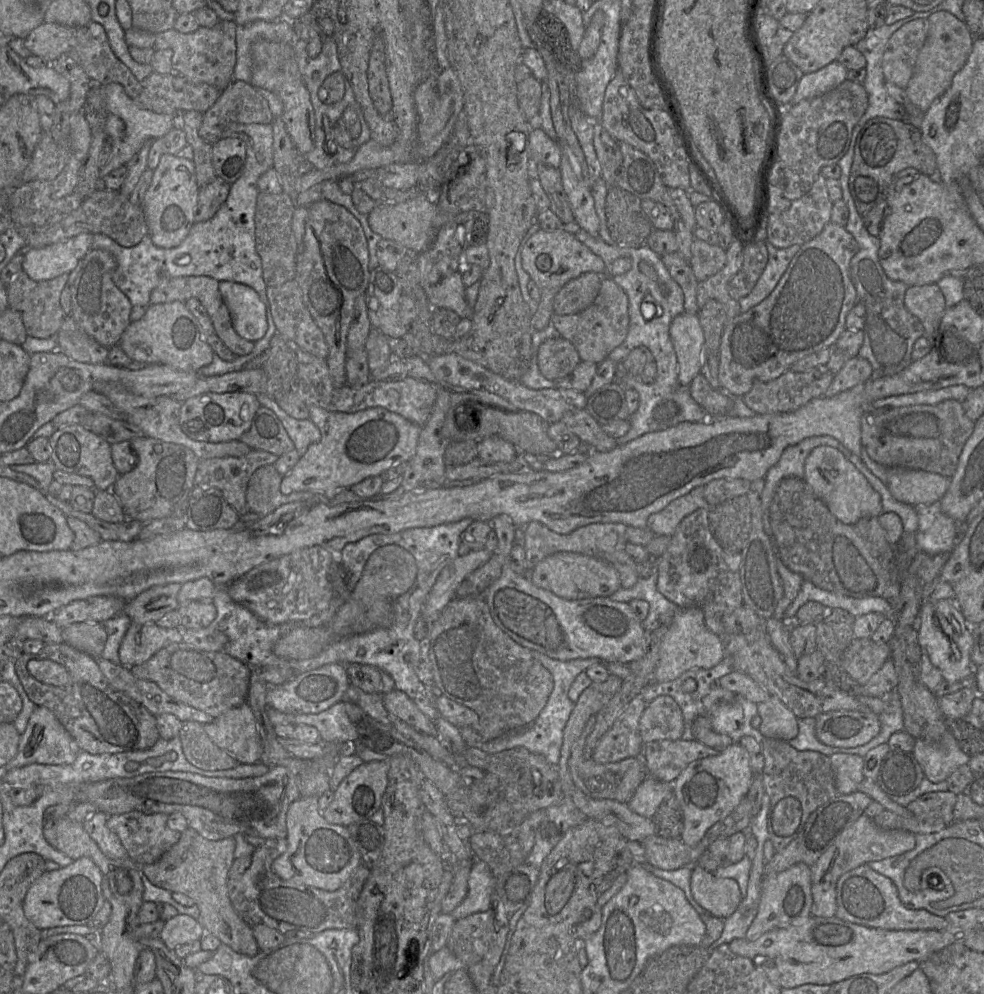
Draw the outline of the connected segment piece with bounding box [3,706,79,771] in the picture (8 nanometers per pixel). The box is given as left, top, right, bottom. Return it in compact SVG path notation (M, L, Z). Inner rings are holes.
M37 706L29 717L24 733L20 734L18 751L14 759L9 761L3 770L20 768L30 764L61 765L75 761L79 749L51 710L43 706Z

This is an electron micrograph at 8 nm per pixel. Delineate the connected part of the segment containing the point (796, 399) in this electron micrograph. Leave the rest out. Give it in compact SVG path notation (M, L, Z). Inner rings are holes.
M817 366L804 372L785 371L779 377L762 383L755 383L742 396L746 406L756 414L775 414L794 411L810 400L823 396L832 382L833 373L826 366Z

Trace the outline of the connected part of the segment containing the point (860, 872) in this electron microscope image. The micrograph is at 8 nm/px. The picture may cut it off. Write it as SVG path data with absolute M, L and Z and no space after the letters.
M869 865L858 866L839 878L835 917L863 927L888 931L934 931L947 927L947 921L943 917L926 910L907 909L900 901L893 882L872 870Z

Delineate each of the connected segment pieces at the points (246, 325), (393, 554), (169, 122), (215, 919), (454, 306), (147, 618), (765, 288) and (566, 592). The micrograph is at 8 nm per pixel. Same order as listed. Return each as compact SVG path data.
M220 281L219 292L227 305L236 333L256 342L267 331L265 304L251 287L232 281Z
M464 518L457 522L410 528L394 534L373 534L344 546L339 557L349 572L348 598L333 618L320 626L267 623L234 602L227 593L227 586L215 586L212 604L216 609L216 616L207 628L224 633L228 637L228 642L223 652L251 668L270 666L292 670L294 673L304 673L333 663L366 664L389 674L394 680L395 689L404 692L413 700L417 692L423 691L424 686L414 672L414 662L420 658L420 642L415 639L413 628L440 571L458 557L460 535L472 521L471 518Z
M109 83L102 86L106 110L106 132L112 141L112 151L109 161L101 168L100 184L102 177L125 166L146 140L158 139L178 124L177 116L158 114L140 107L127 95L121 84Z
M187 828L180 833L179 840L156 862L141 866L140 871L154 886L191 898L199 908L198 921L206 933L214 935L240 954L255 956L260 949L253 935L252 926L239 917L228 896L228 873L235 859L235 848L234 837L208 840Z
M456 271L425 288L425 294L432 308L453 310L461 319L472 318L473 308L466 300L465 290L461 272Z
M179 583L153 586L134 599L124 601L122 613L128 616L131 622L153 624L179 606L176 598L180 586Z
M765 242L767 258L765 267L752 291L738 300L741 311L745 312L767 298L776 287L789 262L800 249L799 245L777 248Z
M559 552L544 558L527 575L534 585L567 600L609 597L621 588L618 572L611 564L572 552Z

